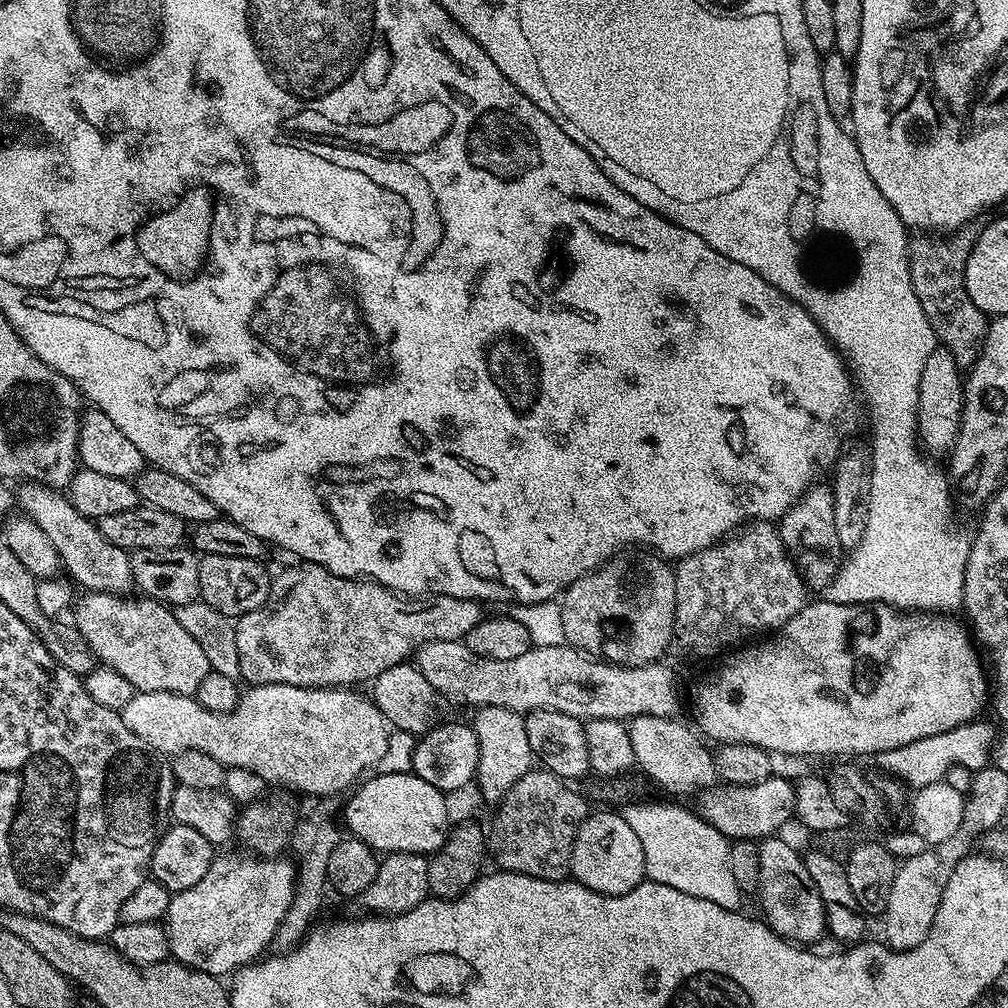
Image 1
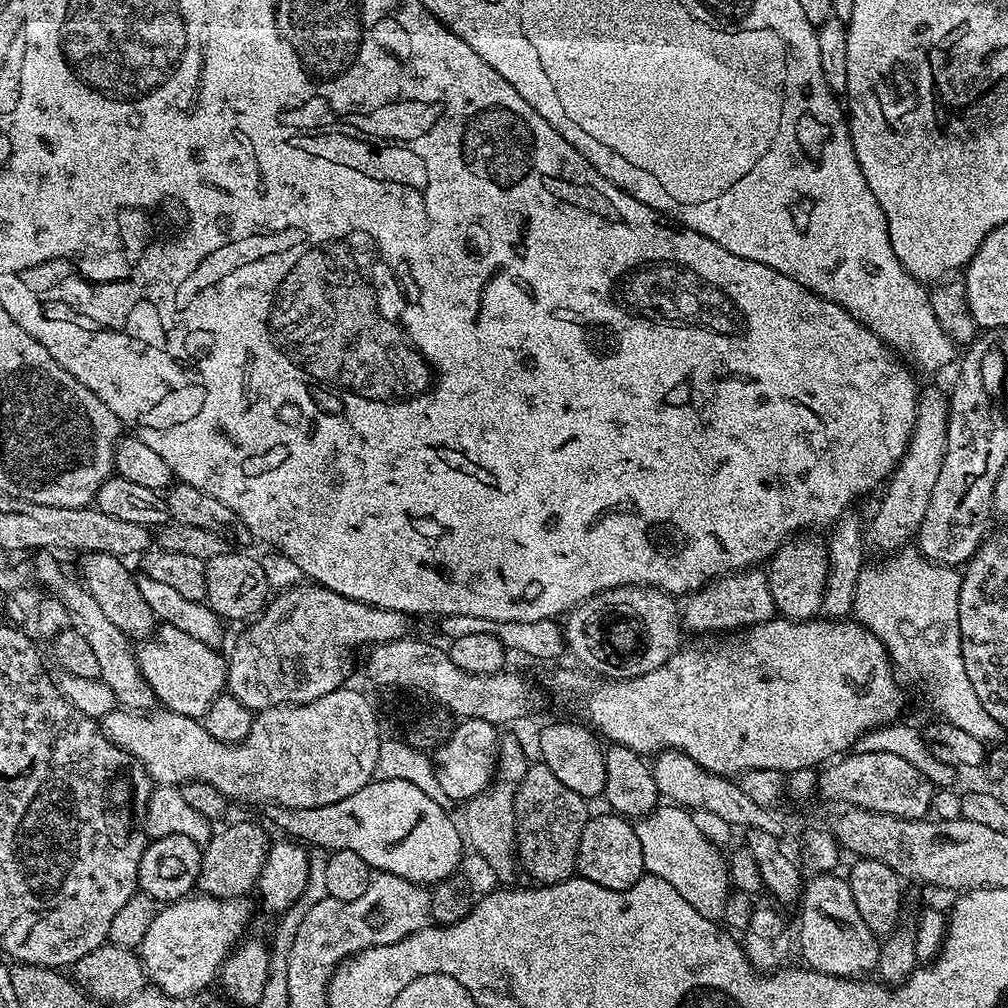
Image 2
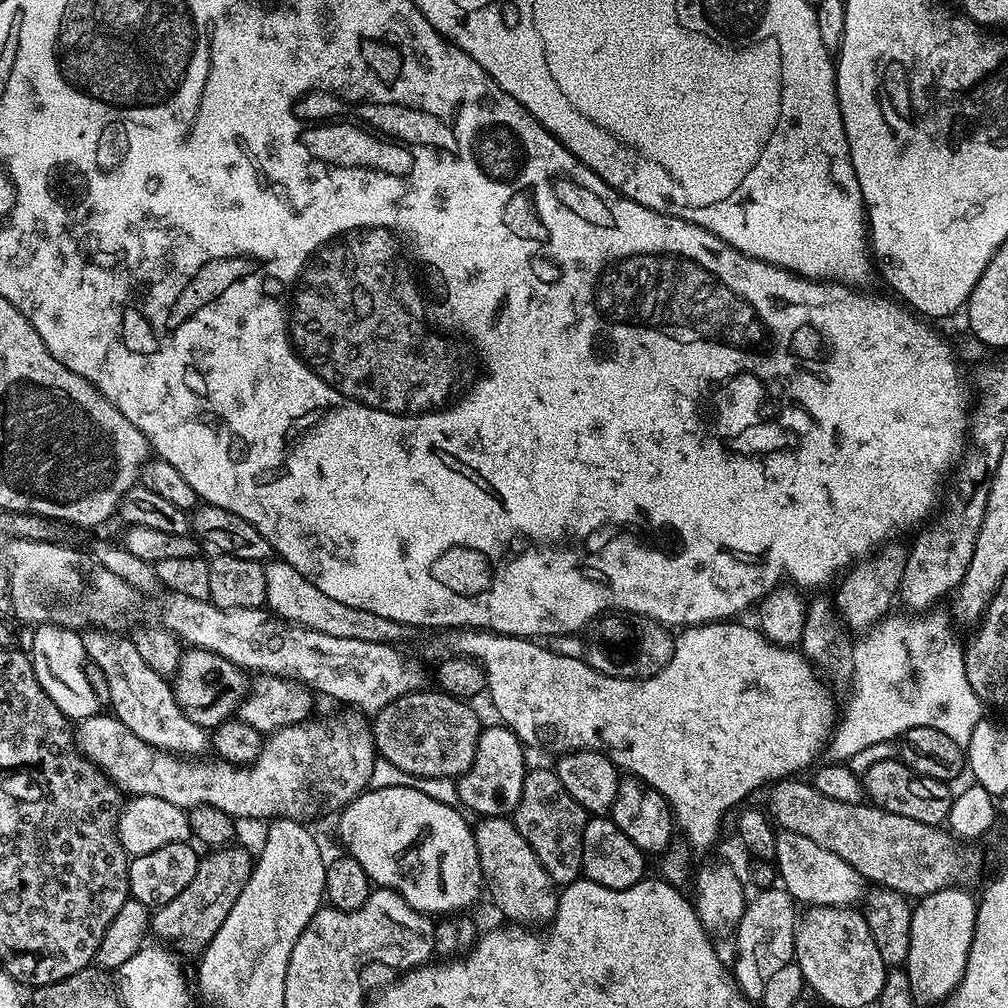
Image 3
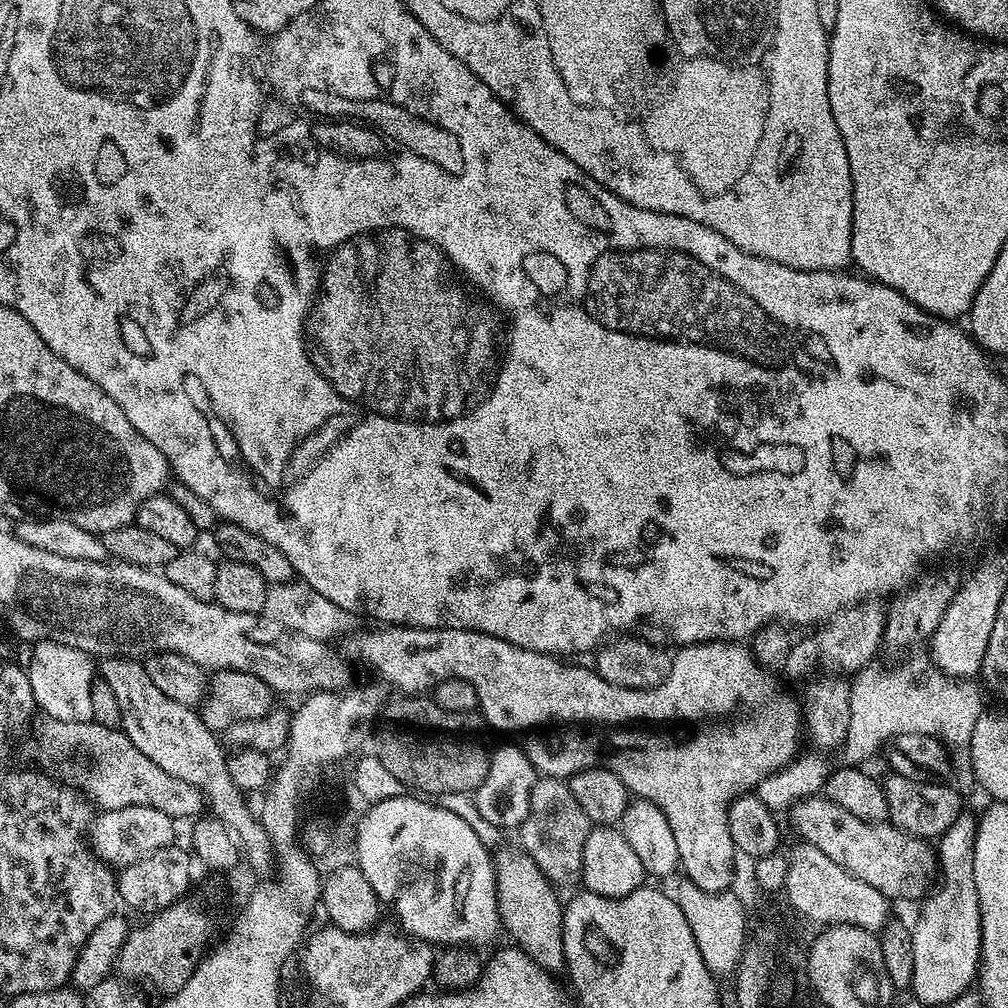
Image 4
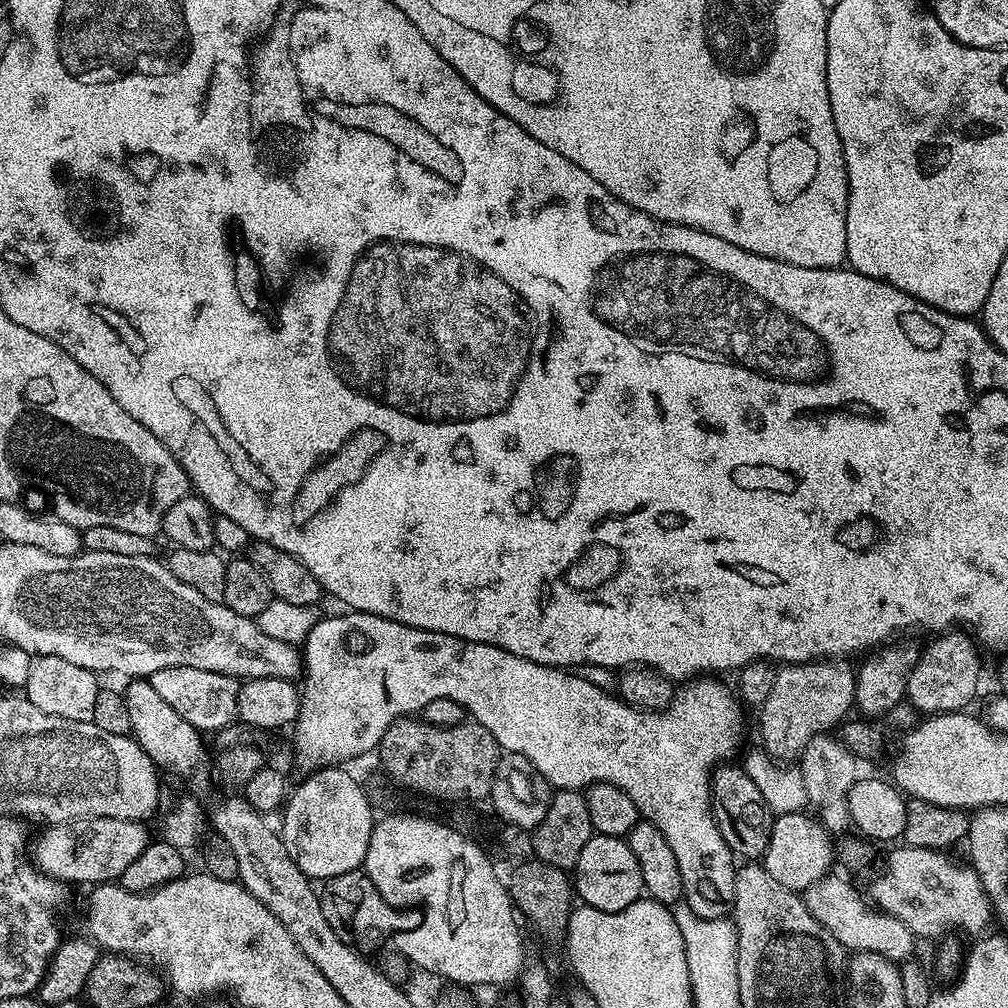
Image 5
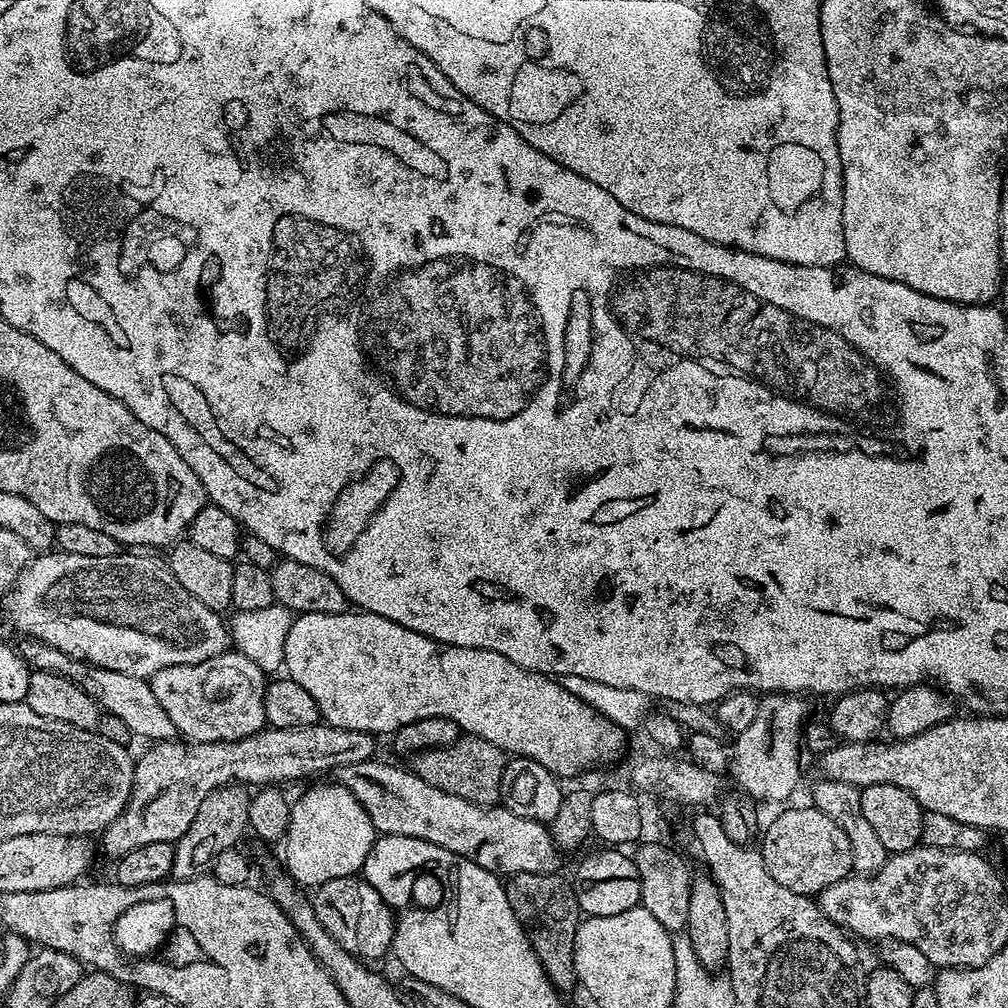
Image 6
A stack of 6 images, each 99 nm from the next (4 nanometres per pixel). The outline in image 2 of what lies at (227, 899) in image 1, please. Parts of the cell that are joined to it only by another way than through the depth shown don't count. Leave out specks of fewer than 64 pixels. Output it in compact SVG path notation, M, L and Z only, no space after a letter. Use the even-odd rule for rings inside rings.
M189 894L183 900L165 903L159 909L146 930L146 938L142 938L138 954L144 961L144 971L147 979L159 991L168 996L194 996L205 991L204 988L212 979L221 975L224 961L232 955L234 949L241 943L244 931L248 928L248 919L252 916L252 904L244 896L235 896L223 900L217 896Z

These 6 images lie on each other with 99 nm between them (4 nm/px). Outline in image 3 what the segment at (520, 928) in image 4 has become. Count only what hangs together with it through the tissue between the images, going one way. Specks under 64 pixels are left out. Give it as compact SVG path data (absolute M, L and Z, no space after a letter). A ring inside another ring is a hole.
M485 816L475 825L480 875L486 892L492 895L496 908L507 919L524 926L540 926L556 914L557 889L546 874L542 862L530 850L530 842L518 834L515 823L502 816Z

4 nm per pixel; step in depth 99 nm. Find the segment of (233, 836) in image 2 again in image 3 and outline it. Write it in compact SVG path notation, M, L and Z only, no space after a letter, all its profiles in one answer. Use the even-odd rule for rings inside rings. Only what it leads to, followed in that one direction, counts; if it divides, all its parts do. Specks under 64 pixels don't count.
M225 846L209 851L209 856L201 855L198 870L194 870L194 878L190 878L190 886L186 886L178 898L151 913L151 931L155 935L157 932L161 941L173 940L184 948L202 950L214 938L214 934L218 934L218 926L226 922L226 914L230 914L234 902L238 902L238 894L242 894L242 886L250 882L252 873L253 853L236 847Z

